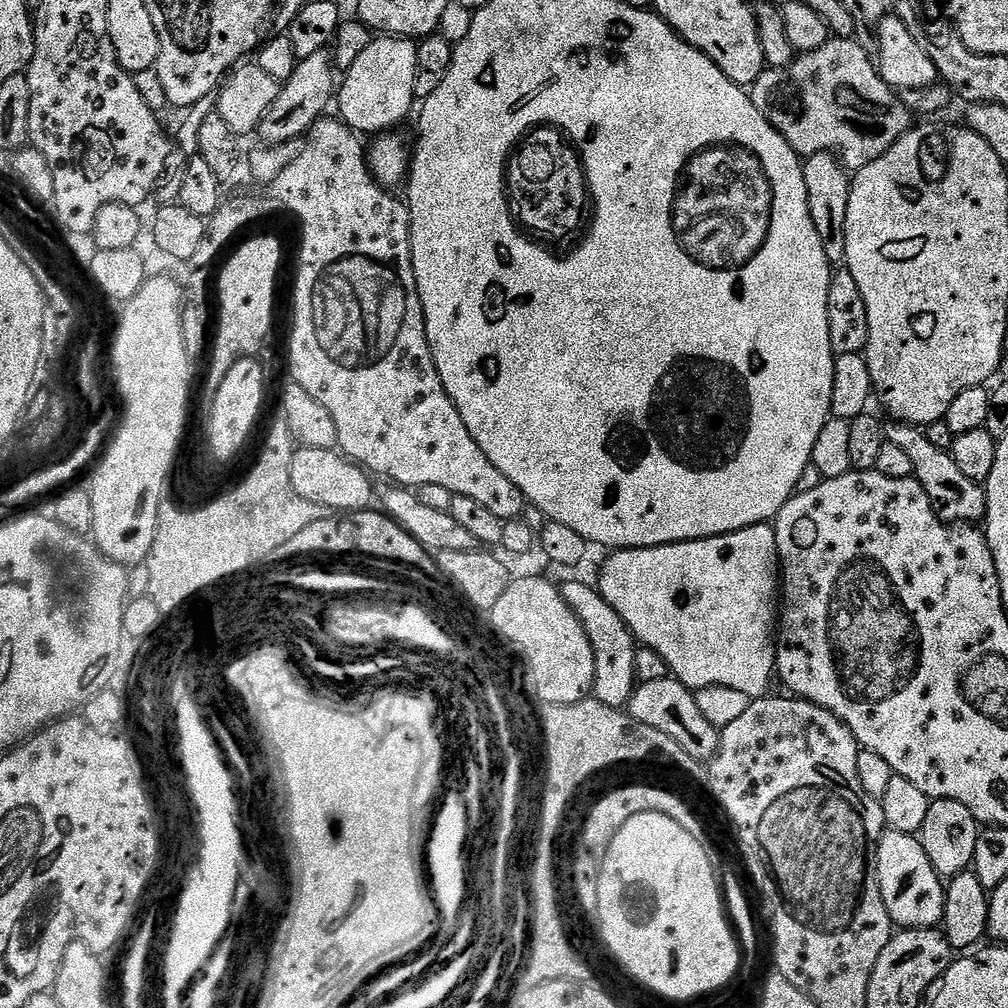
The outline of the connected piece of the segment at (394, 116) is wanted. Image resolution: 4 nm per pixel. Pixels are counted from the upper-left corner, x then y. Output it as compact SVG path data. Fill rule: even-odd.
M384 36L373 39L362 55L350 66L342 76L342 83L338 88L338 104L340 100L339 119L343 120L353 132L365 134L383 134L395 129L408 116L412 104L417 103L416 99L416 49L417 45L411 40L405 40L398 36Z

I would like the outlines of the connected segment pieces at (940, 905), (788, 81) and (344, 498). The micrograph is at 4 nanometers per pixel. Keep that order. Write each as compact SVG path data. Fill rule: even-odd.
M885 831L876 855L876 873L882 902L886 902L886 914L890 914L897 929L934 928L943 921L945 881L936 873L913 833Z
M829 38L818 50L797 55L787 68L765 67L764 73L750 85L754 106L786 138L786 142L801 158L819 152L831 152L840 157L848 170L870 166L874 158L882 158L898 138L913 127L912 111L904 105L901 93L888 85L880 76L877 65L856 38Z
M297 447L294 462L290 462L290 482L294 482L295 492L310 502L318 502L318 506L326 506L336 514L371 509L373 507L371 479L373 480L373 477L359 464L330 448L314 450Z

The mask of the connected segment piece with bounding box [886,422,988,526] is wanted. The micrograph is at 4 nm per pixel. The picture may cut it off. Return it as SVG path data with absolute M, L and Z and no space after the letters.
M892 422L887 425L886 439L894 442L894 446L902 449L910 462L914 462L914 479L920 483L922 490L926 490L932 509L940 515L944 523L976 526L985 519L988 511L985 489L970 482L970 478L966 478L966 474L962 474L962 470L954 463L951 452L938 450L938 446L934 446L930 438L926 438L923 427Z

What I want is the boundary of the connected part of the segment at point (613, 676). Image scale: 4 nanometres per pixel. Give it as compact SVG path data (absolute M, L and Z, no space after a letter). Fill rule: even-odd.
M568 580L562 584L562 591L564 601L586 630L590 638L590 646L594 650L594 682L591 695L608 707L623 709L638 685L634 666L638 647L636 637L632 635L626 622L618 618L618 610L614 610L614 606L610 606L610 602L602 598L599 587L592 585L591 588L584 580Z

